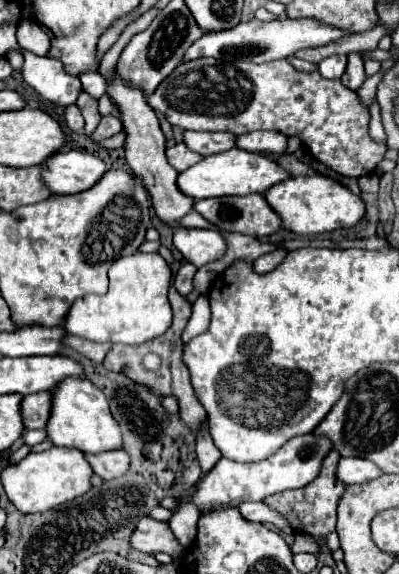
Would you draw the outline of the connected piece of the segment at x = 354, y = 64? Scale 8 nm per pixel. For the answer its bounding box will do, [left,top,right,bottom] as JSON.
[342,53,366,91]

